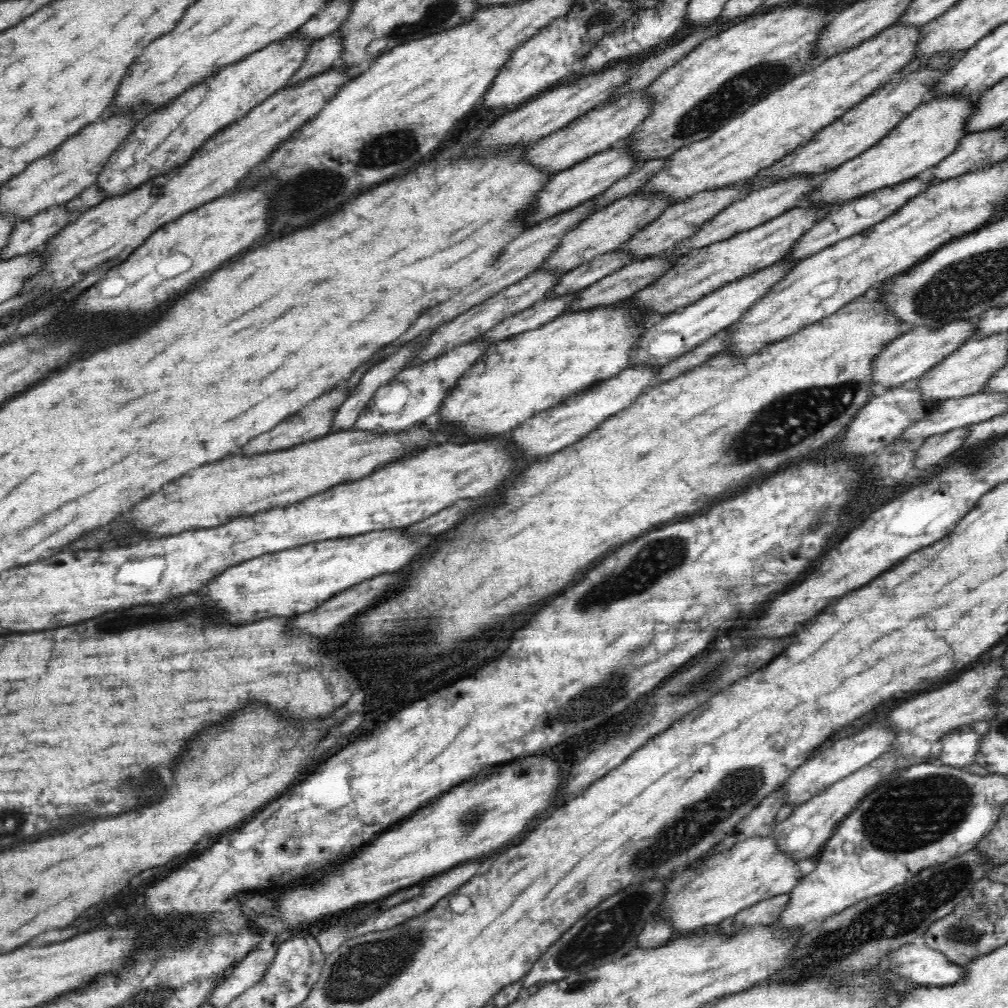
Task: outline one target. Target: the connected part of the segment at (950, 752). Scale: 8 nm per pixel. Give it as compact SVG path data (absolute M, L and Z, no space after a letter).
M971 727L958 728L950 734L946 734L945 738L941 741L939 748L941 754L938 756L944 765L952 766L958 769L964 769L970 764L976 763L976 755L979 752L980 746L983 742L983 736L976 733Z

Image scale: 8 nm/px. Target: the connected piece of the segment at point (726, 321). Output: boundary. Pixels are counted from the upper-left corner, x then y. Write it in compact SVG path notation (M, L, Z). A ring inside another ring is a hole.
M783 259L779 263L737 278L722 288L709 292L702 299L685 306L680 311L652 323L648 326L647 332L638 340L636 350L630 354L628 366L636 363L650 363L662 367L686 354L707 338L721 333L730 324L738 322L754 302L758 302L770 288L774 288L774 284L782 280L796 265L796 262L787 262Z

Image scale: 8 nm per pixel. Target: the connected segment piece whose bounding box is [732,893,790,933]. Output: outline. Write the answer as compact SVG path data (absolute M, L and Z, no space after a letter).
M789 893L779 894L741 910L733 916L733 932L743 928L749 929L756 925L776 923L782 914L782 910L786 908L788 900L790 900Z

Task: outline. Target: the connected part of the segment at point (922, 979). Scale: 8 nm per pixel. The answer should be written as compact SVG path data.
M914 942L901 946L891 952L890 971L903 978L911 978L921 986L950 986L964 978L964 966L952 963L948 958L938 952L924 946L920 942Z

